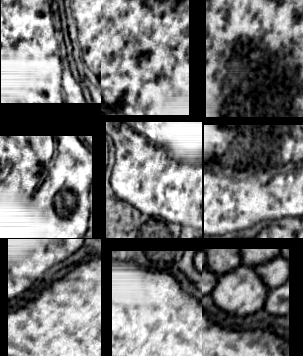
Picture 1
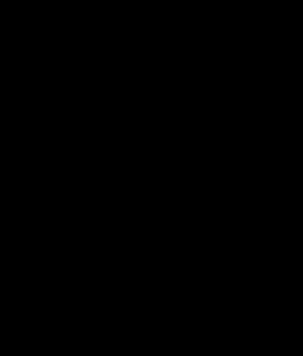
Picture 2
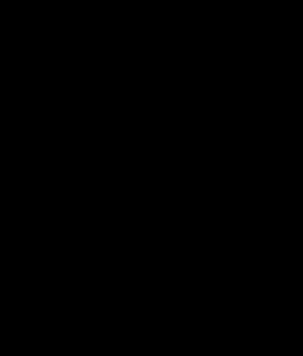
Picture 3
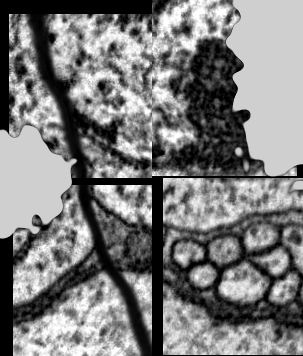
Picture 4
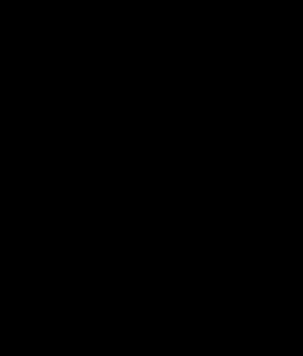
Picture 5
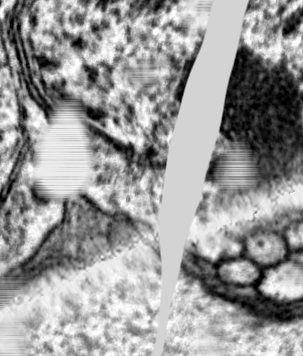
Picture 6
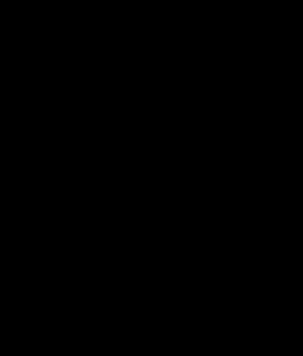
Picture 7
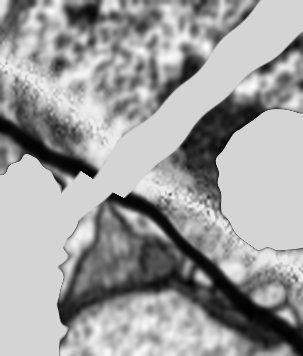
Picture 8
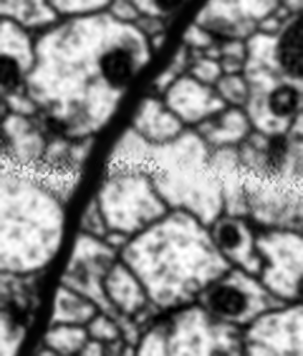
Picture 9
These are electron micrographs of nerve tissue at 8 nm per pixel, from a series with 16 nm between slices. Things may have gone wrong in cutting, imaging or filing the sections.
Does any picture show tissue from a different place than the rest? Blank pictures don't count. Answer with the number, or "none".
9

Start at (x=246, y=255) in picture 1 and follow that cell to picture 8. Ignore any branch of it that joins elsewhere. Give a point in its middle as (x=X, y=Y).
(x=267, y=297)

